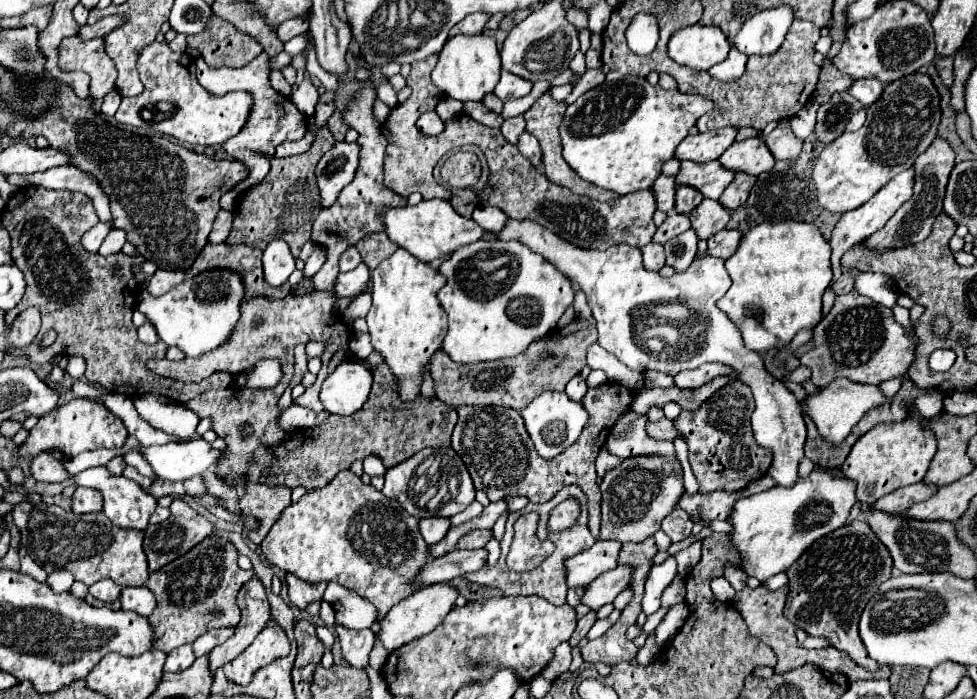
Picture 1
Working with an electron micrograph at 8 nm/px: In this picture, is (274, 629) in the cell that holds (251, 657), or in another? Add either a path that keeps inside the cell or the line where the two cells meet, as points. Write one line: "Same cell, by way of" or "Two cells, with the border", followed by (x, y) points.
Same cell, by way of (263, 647)

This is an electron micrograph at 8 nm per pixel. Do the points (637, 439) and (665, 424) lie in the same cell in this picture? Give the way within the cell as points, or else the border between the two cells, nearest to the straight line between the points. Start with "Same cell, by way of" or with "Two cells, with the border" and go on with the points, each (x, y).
Two cells, with the border (649, 421), (646, 426), (649, 437), (655, 438), (657, 440), (672, 441)

